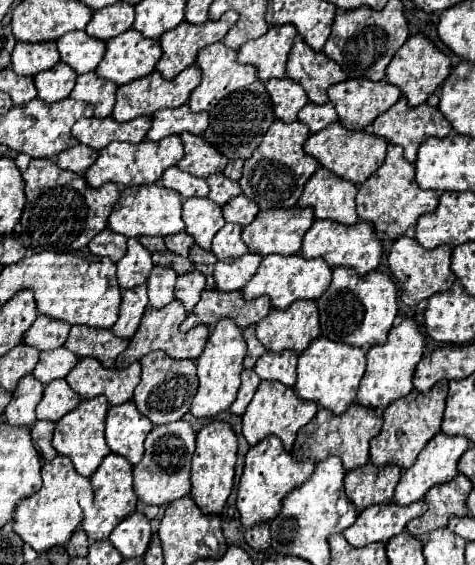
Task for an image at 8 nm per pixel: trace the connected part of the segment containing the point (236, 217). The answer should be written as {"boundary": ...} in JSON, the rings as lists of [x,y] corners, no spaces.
{"boundary":[[[245,194],[235,196],[231,202],[227,202],[223,206],[223,218],[227,222],[235,222],[241,226],[251,224],[253,218],[257,216],[257,212],[259,212],[259,206],[251,198],[247,198]]]}

